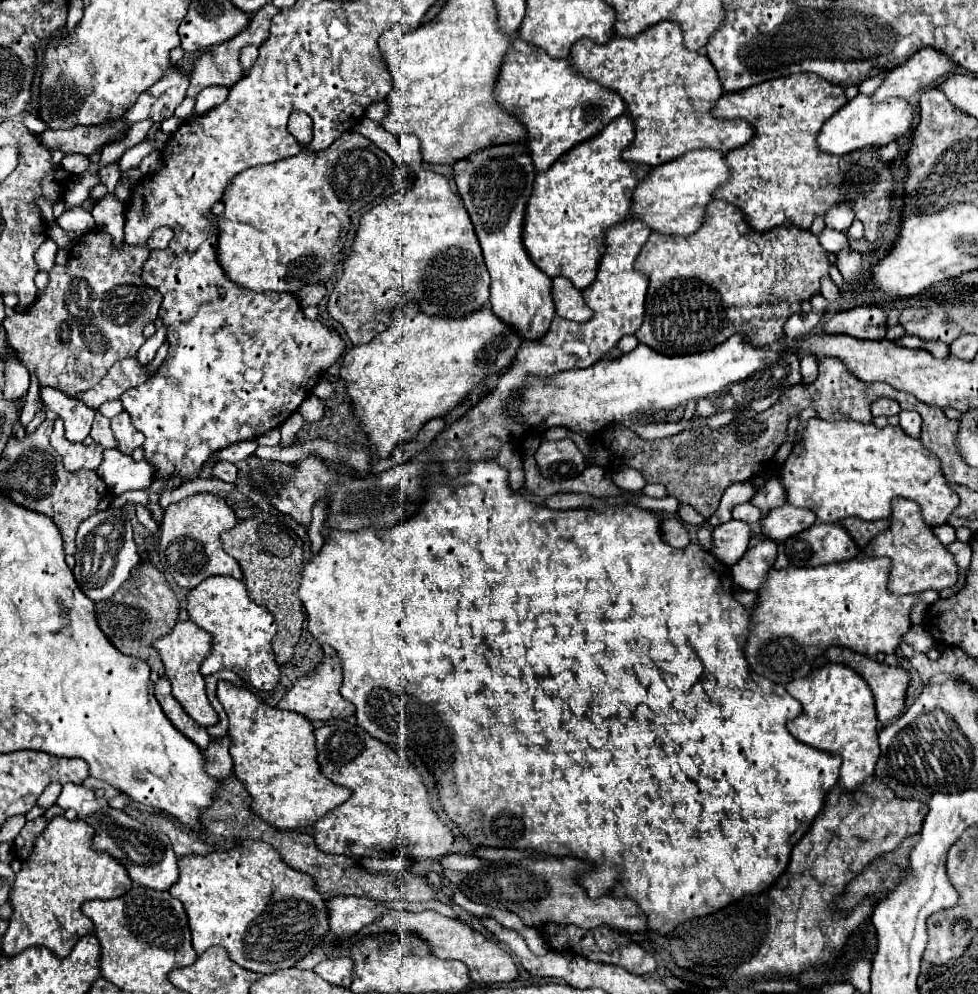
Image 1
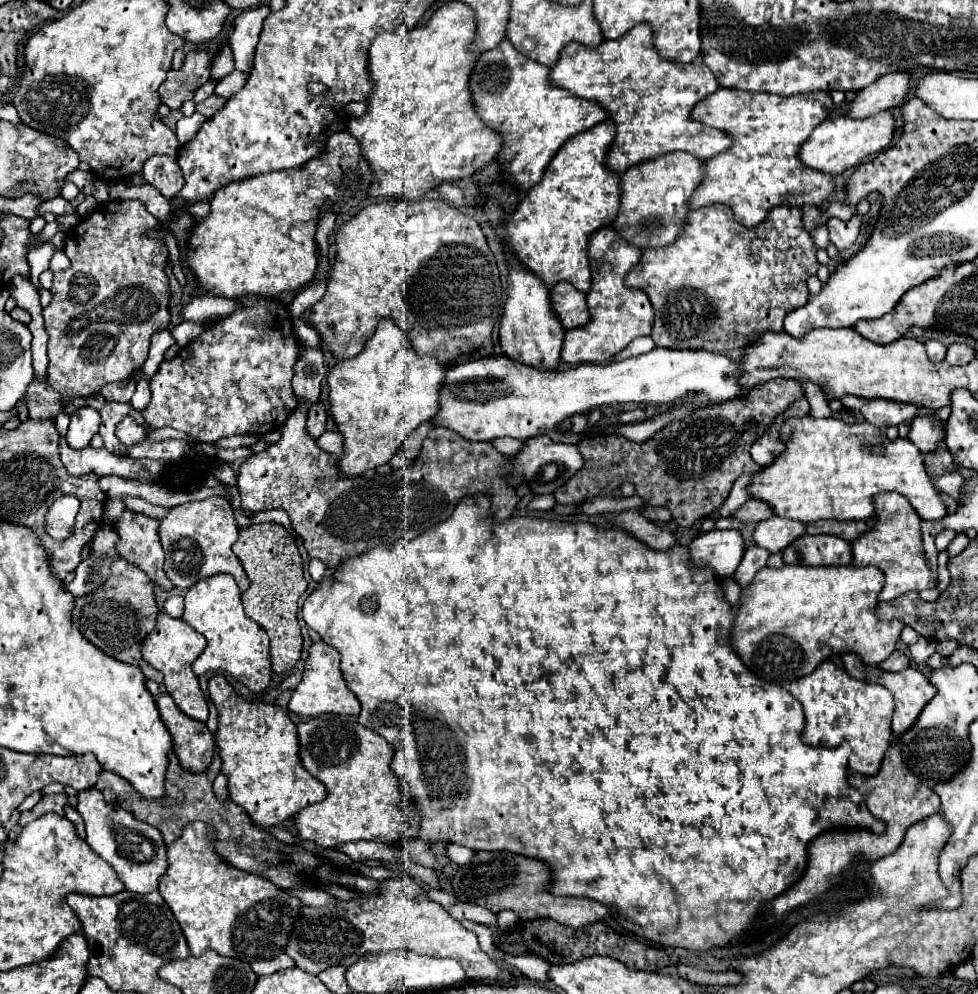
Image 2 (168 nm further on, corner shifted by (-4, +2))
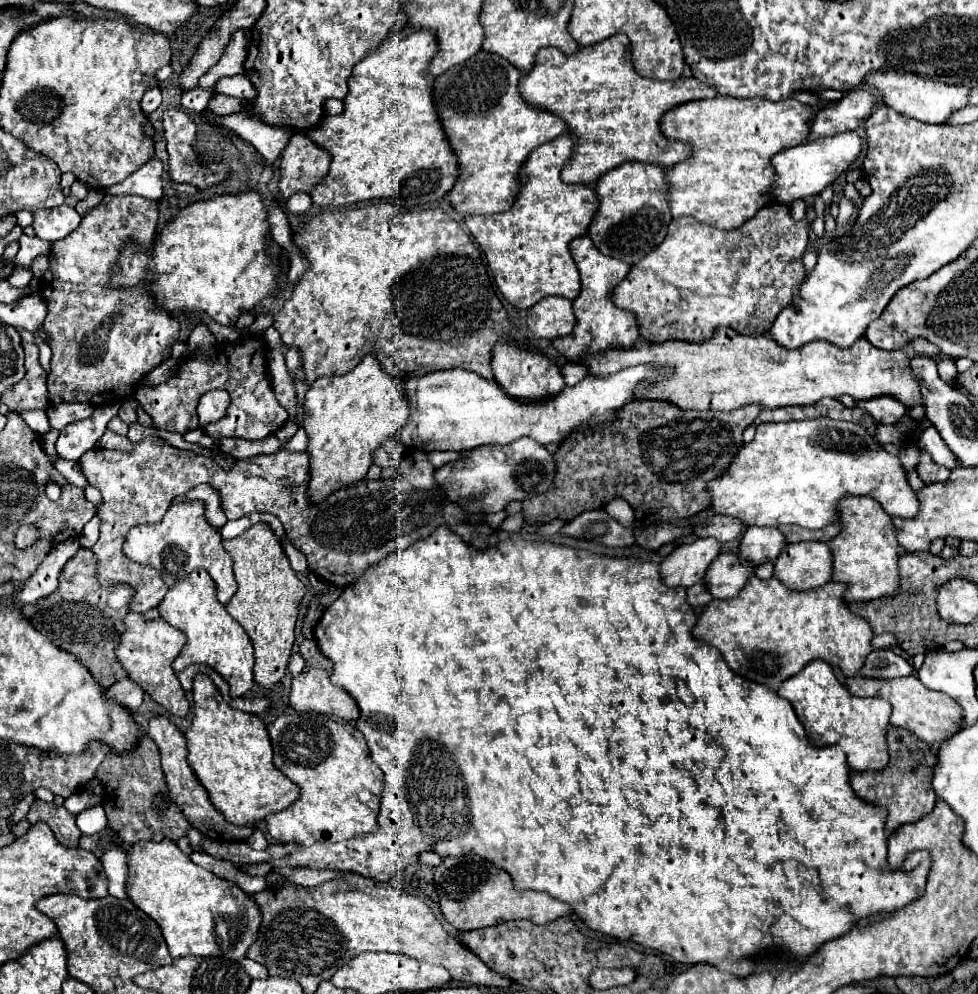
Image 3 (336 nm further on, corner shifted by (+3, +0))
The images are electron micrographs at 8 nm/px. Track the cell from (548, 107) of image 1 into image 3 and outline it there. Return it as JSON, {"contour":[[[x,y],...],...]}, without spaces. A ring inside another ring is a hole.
{"contour":[[[480,51],[472,59],[462,63],[462,67],[456,65],[446,73],[442,73],[434,83],[434,103],[438,107],[438,115],[442,119],[444,131],[450,139],[452,149],[458,155],[460,169],[462,169],[456,185],[448,195],[452,207],[460,215],[466,215],[466,213],[492,215],[492,213],[508,211],[520,191],[520,169],[528,159],[528,155],[536,147],[570,131],[564,119],[560,119],[550,111],[544,111],[542,107],[532,107],[520,97],[520,91],[518,91],[520,77],[522,77],[520,69],[508,63],[504,57],[488,51]]]}

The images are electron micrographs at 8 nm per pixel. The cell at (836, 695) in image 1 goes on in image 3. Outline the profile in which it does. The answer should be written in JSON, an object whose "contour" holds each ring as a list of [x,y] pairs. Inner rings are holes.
{"contour":[[[810,661],[798,675],[786,679],[778,695],[788,699],[806,729],[808,741],[814,747],[842,745],[852,771],[880,771],[888,765],[886,729],[890,719],[890,703],[880,697],[856,697],[832,673],[826,661]]]}

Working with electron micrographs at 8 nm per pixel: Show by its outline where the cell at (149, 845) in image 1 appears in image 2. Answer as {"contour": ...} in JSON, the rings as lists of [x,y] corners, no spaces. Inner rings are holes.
{"contour":[[[97,787],[79,791],[77,811],[81,813],[81,817],[85,821],[85,829],[89,833],[87,845],[115,867],[125,889],[131,893],[155,891],[159,877],[167,869],[165,843],[161,839],[161,833],[155,827],[151,827],[149,823],[139,821],[131,813],[119,809],[117,805],[105,803],[103,795]]]}

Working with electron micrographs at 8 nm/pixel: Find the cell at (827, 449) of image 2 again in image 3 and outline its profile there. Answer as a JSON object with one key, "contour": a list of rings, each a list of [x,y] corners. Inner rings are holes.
{"contour":[[[820,417],[814,421],[788,421],[788,423],[762,423],[756,429],[752,443],[740,449],[740,455],[732,461],[728,475],[712,483],[712,507],[716,513],[740,517],[748,525],[778,527],[786,523],[796,523],[808,529],[822,529],[838,519],[838,501],[848,495],[868,495],[882,503],[882,507],[892,517],[914,519],[920,511],[920,501],[916,491],[910,487],[906,469],[900,459],[888,451],[860,425],[848,421],[832,421]]]}

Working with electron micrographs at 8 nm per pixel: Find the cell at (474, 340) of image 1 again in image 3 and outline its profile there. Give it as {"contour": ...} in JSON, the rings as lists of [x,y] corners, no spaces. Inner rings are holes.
{"contour":[[[368,353],[358,367],[354,367],[350,373],[336,375],[336,377],[320,377],[316,379],[304,401],[304,421],[302,427],[306,429],[310,437],[308,453],[310,453],[310,499],[318,503],[318,499],[326,499],[332,491],[338,491],[340,487],[358,483],[366,477],[370,465],[372,465],[372,453],[386,443],[386,439],[398,435],[400,427],[406,425],[410,417],[410,401],[398,383],[396,377],[388,375],[382,367],[382,363],[376,359],[374,353]]]}

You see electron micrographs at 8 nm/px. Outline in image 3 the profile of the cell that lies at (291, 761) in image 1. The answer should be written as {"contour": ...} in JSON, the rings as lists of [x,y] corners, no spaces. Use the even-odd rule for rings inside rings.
{"contour":[[[202,673],[194,677],[194,719],[192,719],[192,727],[186,729],[186,741],[188,741],[188,761],[190,761],[196,777],[208,791],[214,807],[218,811],[222,811],[222,815],[234,825],[240,825],[240,827],[256,825],[256,823],[264,821],[268,815],[290,807],[296,801],[296,797],[300,795],[300,787],[294,781],[290,781],[288,777],[284,777],[284,773],[272,765],[274,751],[272,751],[270,735],[268,735],[264,721],[254,713],[244,713],[244,711],[232,709],[222,699],[222,695],[216,689],[216,685],[212,683],[212,679]]]}

